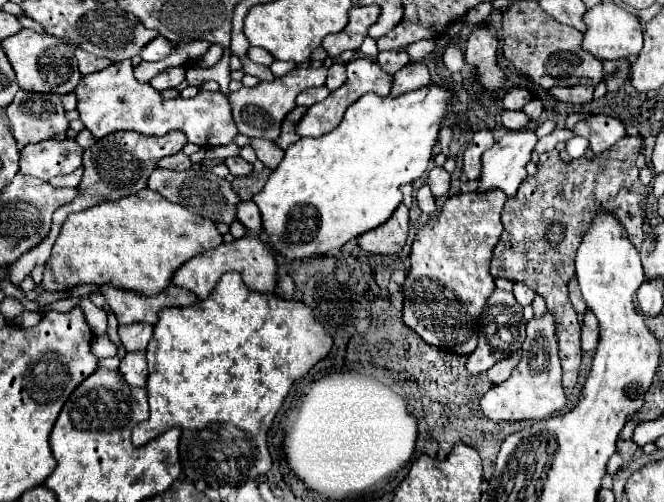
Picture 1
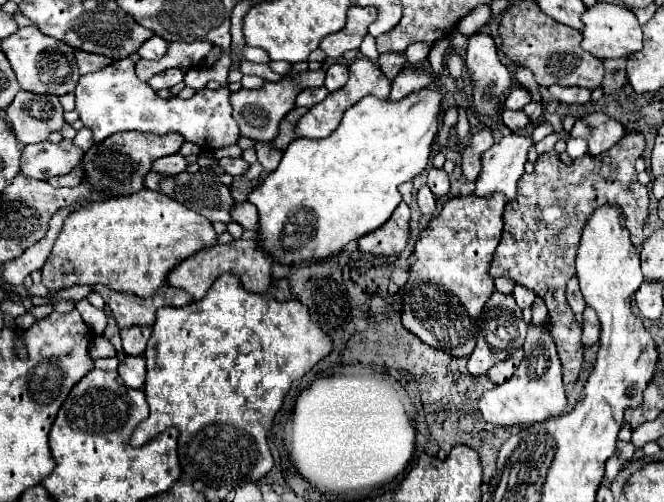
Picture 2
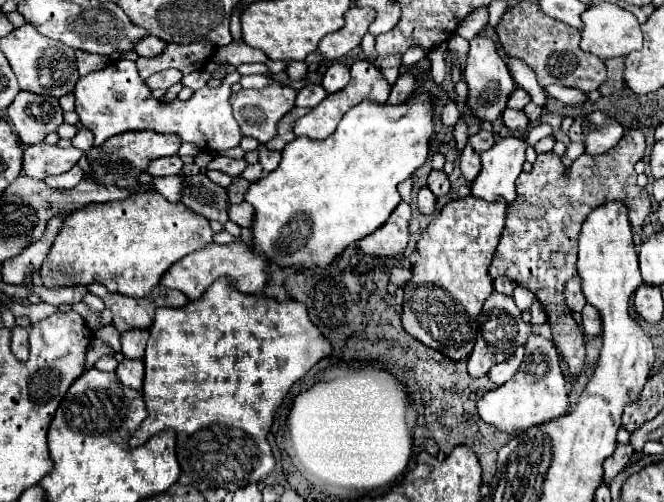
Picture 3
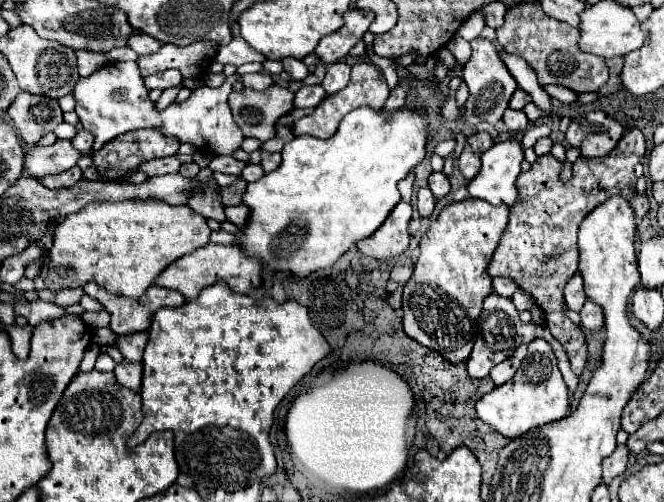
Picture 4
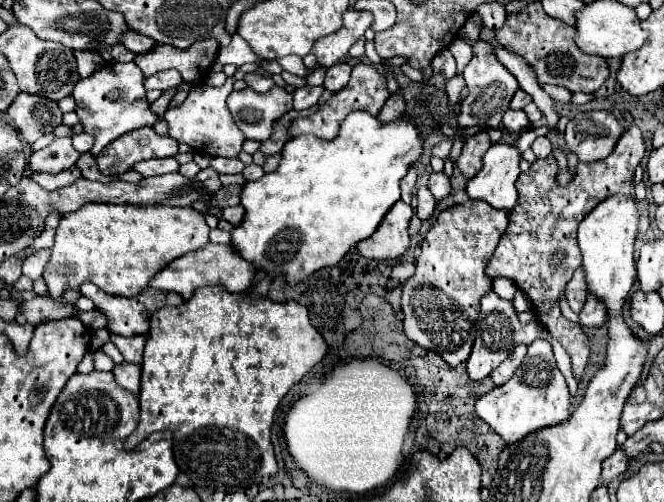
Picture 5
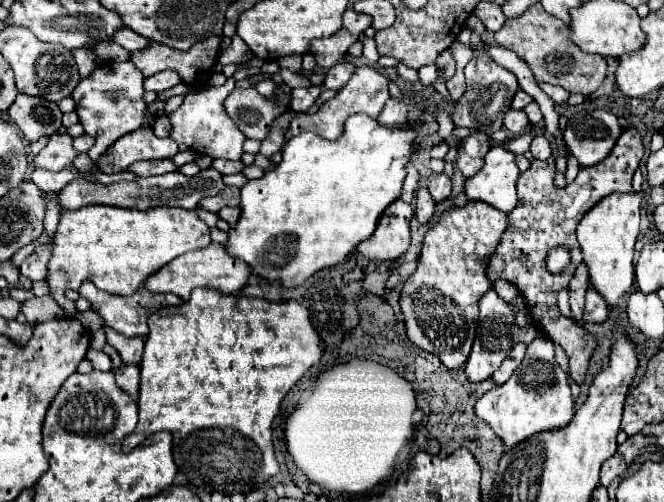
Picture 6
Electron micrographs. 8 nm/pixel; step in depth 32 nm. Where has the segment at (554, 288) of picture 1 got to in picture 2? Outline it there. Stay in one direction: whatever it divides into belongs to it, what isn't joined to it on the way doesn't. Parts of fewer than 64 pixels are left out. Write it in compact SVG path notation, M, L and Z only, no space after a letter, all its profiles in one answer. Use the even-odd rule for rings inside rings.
M628 134L608 152L602 152L600 156L584 154L572 164L564 164L556 150L550 150L538 158L534 174L524 174L520 178L518 196L504 208L504 232L492 258L490 276L516 280L546 302L566 384L574 384L578 378L584 356L584 346L580 344L582 328L566 300L566 282L576 274L574 260L580 236L596 208L618 206L624 214L632 244L640 248L644 242L642 226L648 216L648 188L638 182L634 162L642 152L642 134Z

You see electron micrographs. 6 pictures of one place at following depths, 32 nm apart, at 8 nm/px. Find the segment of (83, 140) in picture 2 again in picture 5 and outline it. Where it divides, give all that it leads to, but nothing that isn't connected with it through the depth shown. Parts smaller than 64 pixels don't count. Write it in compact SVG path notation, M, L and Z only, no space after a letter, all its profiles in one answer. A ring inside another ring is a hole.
M80 132L80 134L74 134L72 136L72 144L78 152L90 152L92 144L94 144L94 136L88 134L88 132Z

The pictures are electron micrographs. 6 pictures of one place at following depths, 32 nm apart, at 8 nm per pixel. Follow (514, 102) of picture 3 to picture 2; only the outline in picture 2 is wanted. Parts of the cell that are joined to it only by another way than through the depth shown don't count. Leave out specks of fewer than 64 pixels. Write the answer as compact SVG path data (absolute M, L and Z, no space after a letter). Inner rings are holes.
M512 88L504 100L504 108L508 110L522 110L532 100L530 92L526 88Z

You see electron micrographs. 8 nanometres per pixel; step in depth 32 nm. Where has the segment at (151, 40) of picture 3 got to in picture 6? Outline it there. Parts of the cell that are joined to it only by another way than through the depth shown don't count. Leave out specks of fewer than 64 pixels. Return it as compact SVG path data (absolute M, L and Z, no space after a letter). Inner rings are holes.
M120 28L120 32L116 32L116 36L114 36L114 42L120 44L120 46L124 46L124 48L130 50L130 52L144 50L144 48L150 46L150 40L146 40L144 36L136 34L136 32L130 30L130 28Z

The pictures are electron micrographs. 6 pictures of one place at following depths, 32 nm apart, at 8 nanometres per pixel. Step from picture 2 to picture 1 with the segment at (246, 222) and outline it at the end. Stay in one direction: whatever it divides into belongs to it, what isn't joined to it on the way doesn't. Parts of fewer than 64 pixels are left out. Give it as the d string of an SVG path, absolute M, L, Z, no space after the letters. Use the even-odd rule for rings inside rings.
M252 200L240 202L240 208L238 208L238 222L242 222L252 234L264 234L260 210L258 210L256 202L252 202Z

